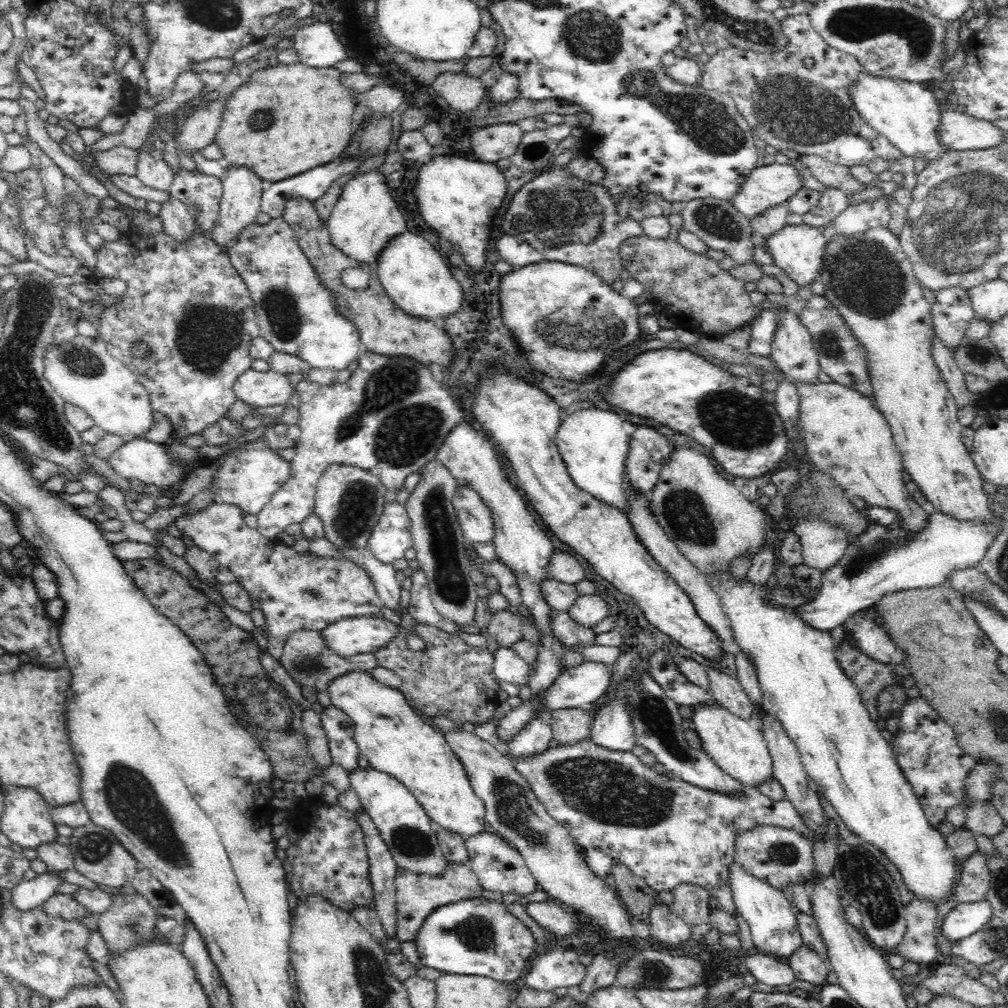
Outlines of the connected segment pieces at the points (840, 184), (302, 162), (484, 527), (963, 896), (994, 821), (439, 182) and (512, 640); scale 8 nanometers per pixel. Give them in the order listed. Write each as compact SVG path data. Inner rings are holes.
M800 155L798 160L808 168L815 179L825 186L834 186L847 196L860 193L867 188L863 182L858 182L850 175L850 168L833 164L824 158L810 155Z
M300 62L279 63L254 72L226 101L221 126L213 141L224 155L220 165L224 169L248 168L262 181L276 183L338 160L356 136L353 118L356 93L340 83L342 74L334 67L317 69Z
M460 485L453 496L453 505L467 544L493 542L492 513L474 489Z
M976 850L963 862L960 882L955 896L960 903L973 903L984 900L991 886L991 872L987 865L987 853Z
M972 802L967 805L964 828L973 834L983 834L992 838L1005 826L1004 819L991 802Z
M436 156L418 170L414 197L419 214L438 236L450 240L472 270L480 270L486 262L486 244L492 218L507 192L504 172L495 163L468 160L462 156Z
M506 609L490 615L486 632L499 647L513 647L516 642L523 640L522 624L517 614Z

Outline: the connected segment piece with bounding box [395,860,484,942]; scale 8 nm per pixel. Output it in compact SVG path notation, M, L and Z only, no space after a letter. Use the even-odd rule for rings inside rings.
M448 861L446 870L440 875L430 876L428 874L414 874L409 870L398 867L396 870L396 906L397 927L395 936L401 942L414 941L418 936L418 930L422 922L440 906L446 906L452 902L460 902L466 898L480 898L484 889L480 887L474 871L464 862Z

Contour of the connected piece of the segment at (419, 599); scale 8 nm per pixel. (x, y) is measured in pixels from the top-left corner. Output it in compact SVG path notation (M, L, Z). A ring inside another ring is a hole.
M418 569L413 572L407 583L411 585L410 606L408 608L410 616L419 624L434 626L447 634L458 635L459 627L462 625L458 625L458 623L454 623L448 618L443 618L442 614L434 607L426 573L422 569Z

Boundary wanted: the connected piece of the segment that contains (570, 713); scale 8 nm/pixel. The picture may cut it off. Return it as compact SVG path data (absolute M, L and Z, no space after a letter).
M589 707L553 711L550 726L560 745L583 742L589 737L594 715Z

